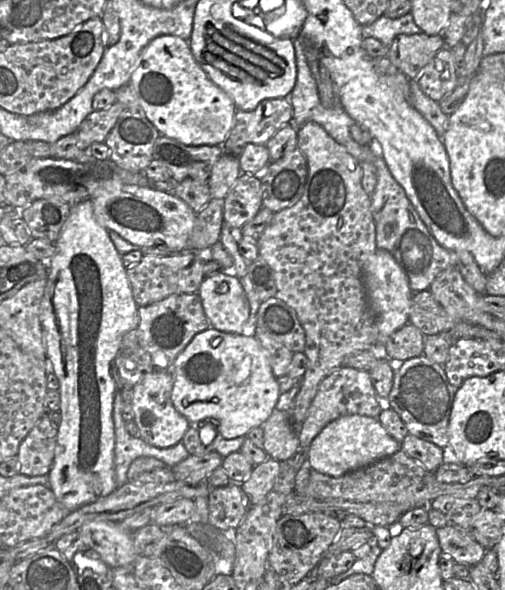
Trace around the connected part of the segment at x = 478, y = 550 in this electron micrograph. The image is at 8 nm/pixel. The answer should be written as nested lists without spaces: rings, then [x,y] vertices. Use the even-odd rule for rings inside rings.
[[[452,523],[436,528],[436,534],[442,553],[451,556],[455,562],[473,566],[479,564],[486,554],[487,550],[466,529]]]

